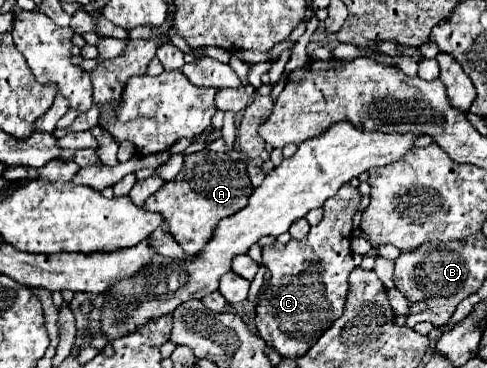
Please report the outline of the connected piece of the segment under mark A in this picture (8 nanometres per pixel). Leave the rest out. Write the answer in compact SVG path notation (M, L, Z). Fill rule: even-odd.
M198 151L186 155L180 173L152 193L144 207L152 213L160 213L164 221L168 221L170 233L184 253L198 255L200 249L210 241L216 225L224 217L246 207L250 193L252 183L248 179L244 161L232 161L226 153Z

